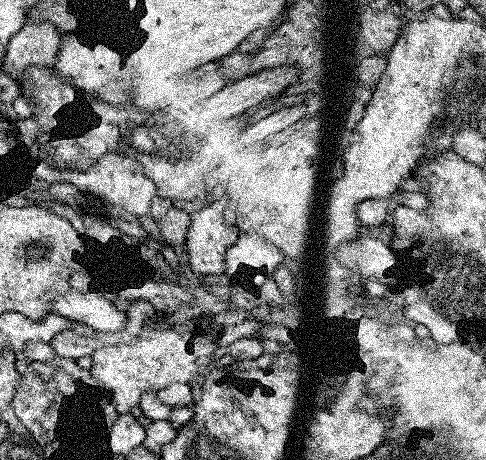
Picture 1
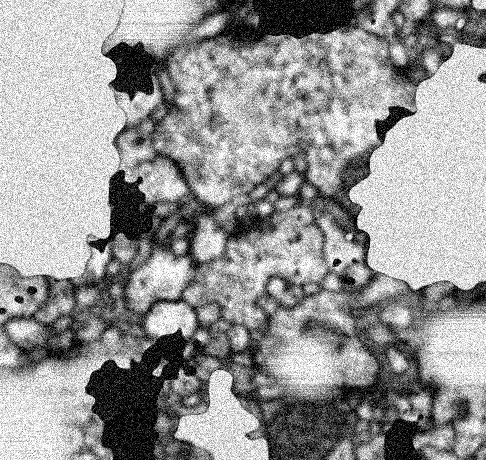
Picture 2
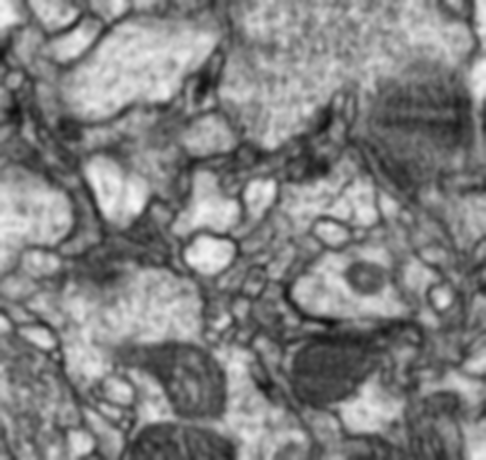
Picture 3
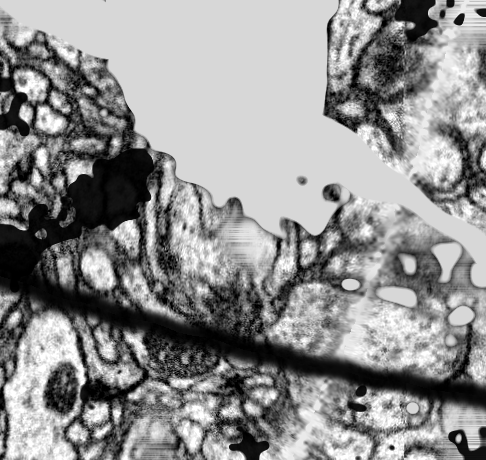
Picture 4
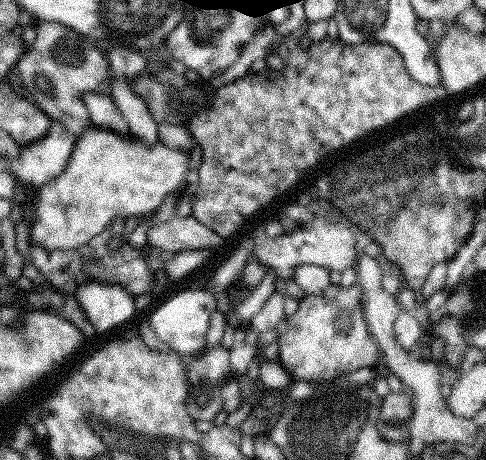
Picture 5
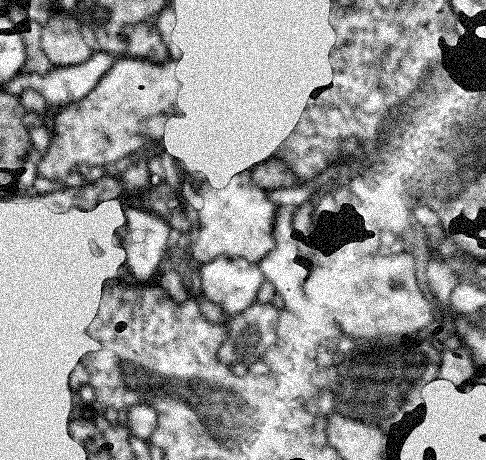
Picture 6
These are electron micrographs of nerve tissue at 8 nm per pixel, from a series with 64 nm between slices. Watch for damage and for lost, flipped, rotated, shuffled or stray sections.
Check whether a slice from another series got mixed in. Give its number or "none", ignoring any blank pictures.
4

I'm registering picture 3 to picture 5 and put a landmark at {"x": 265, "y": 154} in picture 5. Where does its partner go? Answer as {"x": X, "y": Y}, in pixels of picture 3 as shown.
{"x": 288, "y": 30}

